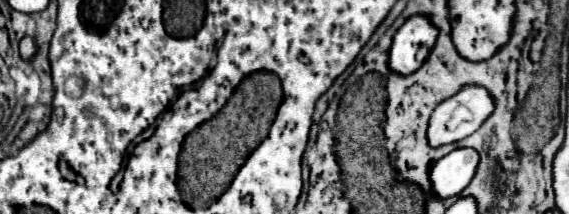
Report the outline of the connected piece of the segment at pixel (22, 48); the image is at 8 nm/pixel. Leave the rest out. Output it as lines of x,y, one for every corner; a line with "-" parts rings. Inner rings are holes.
25,35
21,39
21,43
19,43
19,55
21,55
21,59
31,61
37,55
37,51
39,51
39,47
35,43
35,37
33,35

